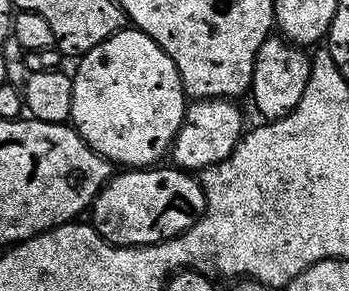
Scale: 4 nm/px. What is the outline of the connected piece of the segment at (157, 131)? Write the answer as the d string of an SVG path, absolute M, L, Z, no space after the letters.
M137 27L123 28L79 61L78 74L72 77L73 128L90 148L115 166L157 166L158 160L171 152L188 108L177 63Z

